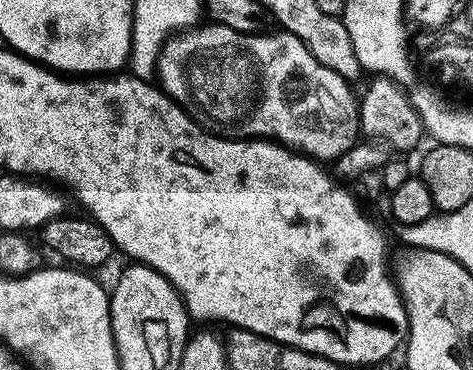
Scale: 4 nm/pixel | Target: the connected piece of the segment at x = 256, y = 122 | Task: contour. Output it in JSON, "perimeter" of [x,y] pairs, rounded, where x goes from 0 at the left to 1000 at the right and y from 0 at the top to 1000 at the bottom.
{"perimeter":[[[446,59],[383,81],[349,108],[330,162],[328,214],[347,251],[438,354],[501,378],[579,378],[670,438],[706,438],[751,395],[763,365],[755,262],[744,262],[738,219],[655,146],[622,92],[575,84],[512,92]]]}

